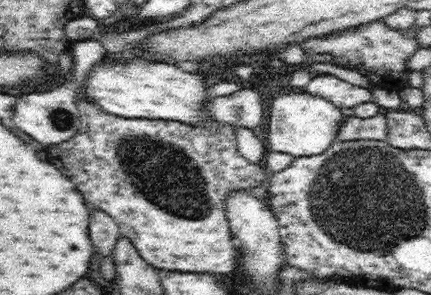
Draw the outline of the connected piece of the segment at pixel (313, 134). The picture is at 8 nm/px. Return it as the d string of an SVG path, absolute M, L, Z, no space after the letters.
M304 89L282 94L270 105L268 117L267 149L289 153L296 157L310 157L324 153L337 139L339 127L346 118L340 107L318 95L310 95Z

